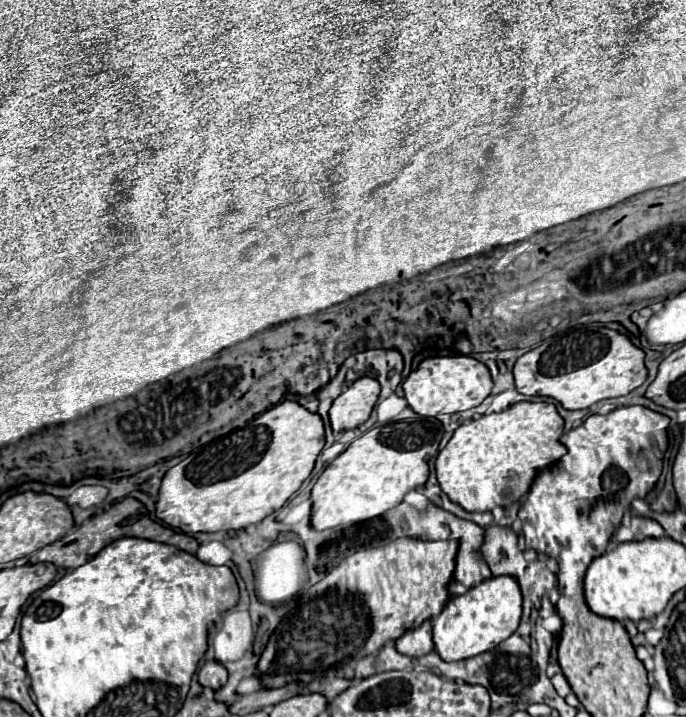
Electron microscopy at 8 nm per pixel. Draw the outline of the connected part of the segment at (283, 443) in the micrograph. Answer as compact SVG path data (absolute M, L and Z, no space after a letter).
M285 400L255 416L245 428L217 438L215 442L191 452L185 460L173 466L162 479L155 514L171 528L179 528L185 534L241 530L249 524L259 524L269 514L279 510L289 500L289 496L299 490L303 480L309 478L315 460L325 446L324 432L324 424L319 414L311 414L301 404Z

